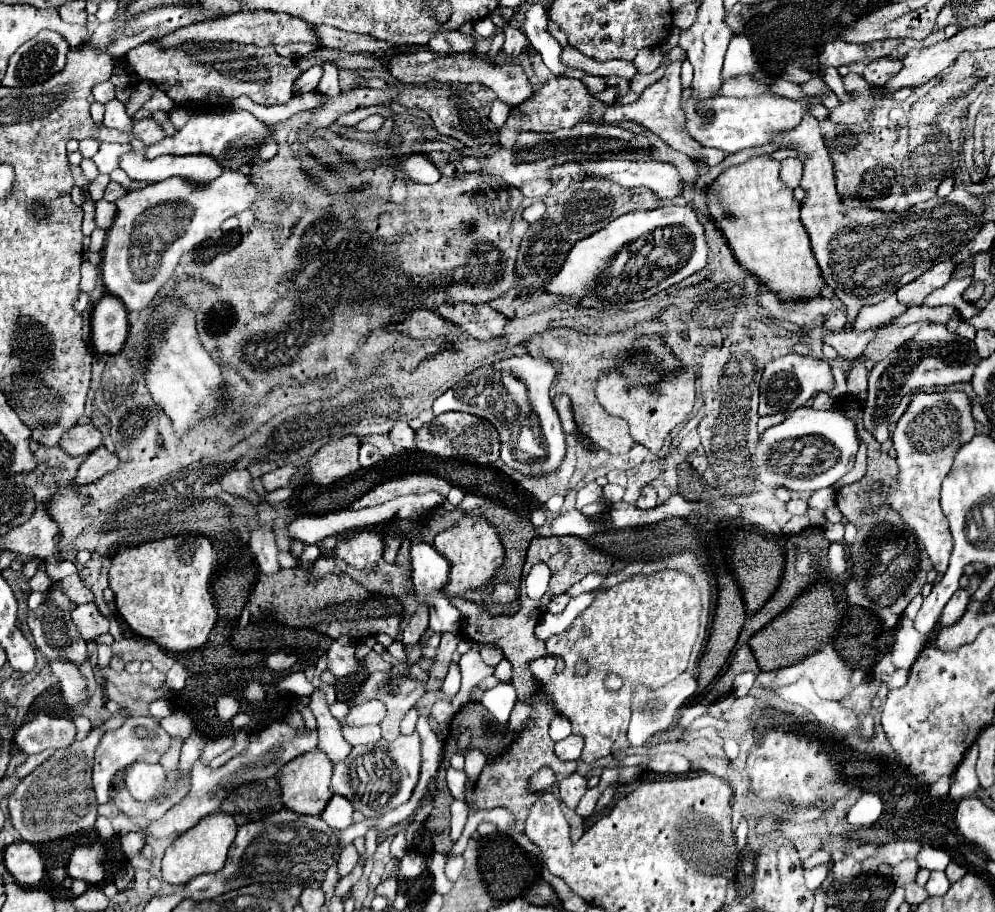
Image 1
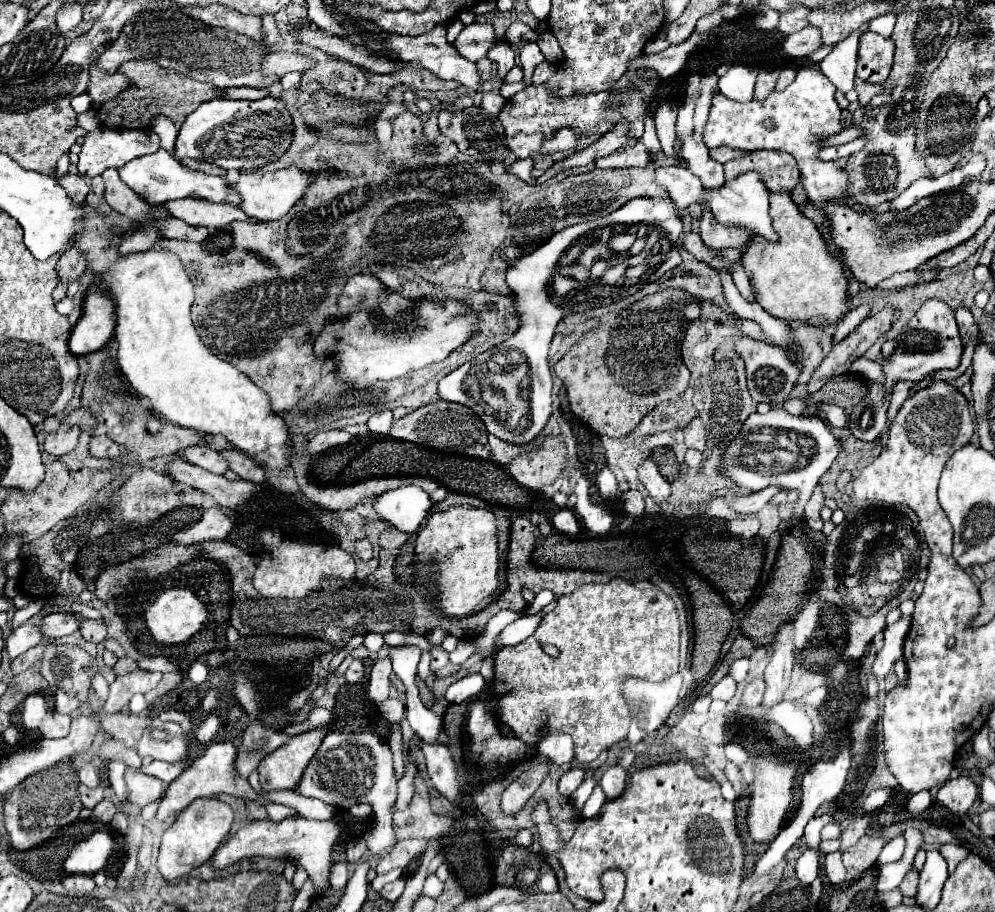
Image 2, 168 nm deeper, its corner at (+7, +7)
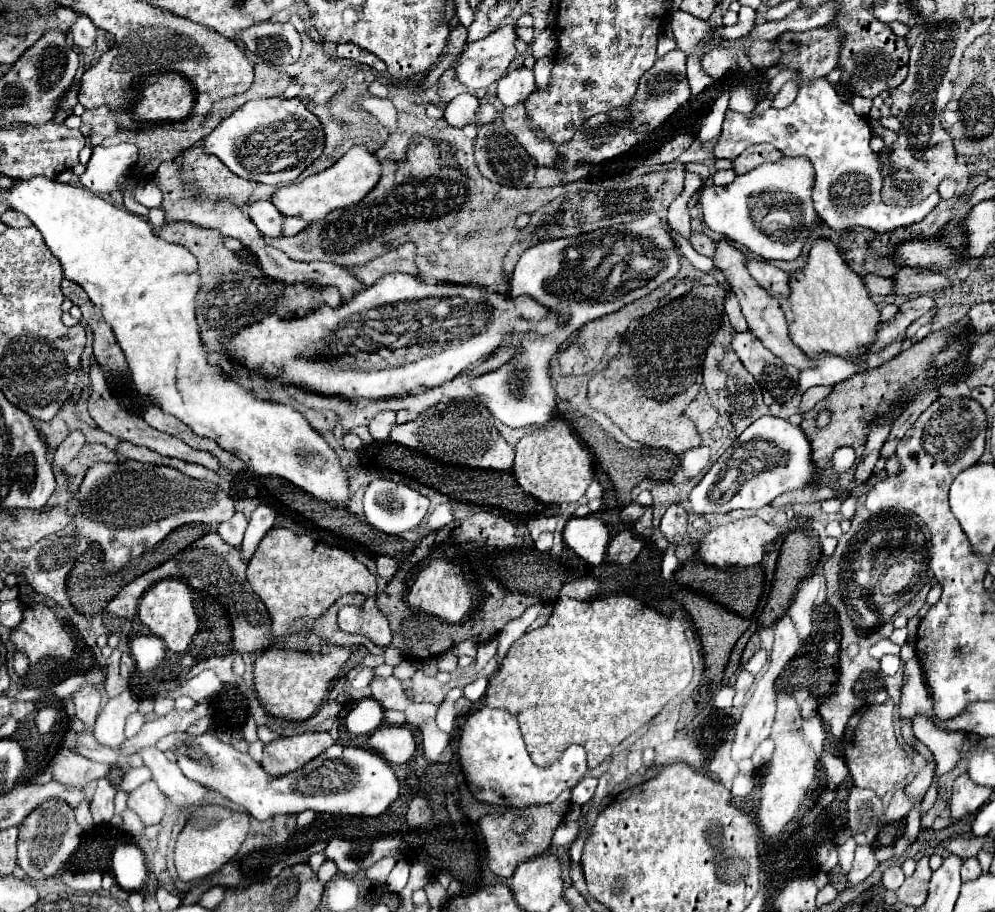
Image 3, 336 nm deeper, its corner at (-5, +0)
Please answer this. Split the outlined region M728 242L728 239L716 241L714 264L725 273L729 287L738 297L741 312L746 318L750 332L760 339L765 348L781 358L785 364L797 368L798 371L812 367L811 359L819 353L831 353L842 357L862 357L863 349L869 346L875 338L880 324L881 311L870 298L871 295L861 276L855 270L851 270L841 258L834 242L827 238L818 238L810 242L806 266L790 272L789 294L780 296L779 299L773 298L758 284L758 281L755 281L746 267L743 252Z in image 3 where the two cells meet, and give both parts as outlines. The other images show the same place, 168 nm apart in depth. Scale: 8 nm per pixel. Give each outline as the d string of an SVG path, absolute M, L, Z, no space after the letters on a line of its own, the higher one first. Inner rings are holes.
M818 238L809 245L806 266L790 272L789 294L779 297L790 338L810 359L819 353L862 357L863 349L875 338L881 311L870 298L861 276L841 258L834 242Z
M728 239L716 241L716 254L713 261L717 268L722 269L725 273L729 287L738 297L742 308L741 312L746 318L750 332L756 335L763 346L781 358L785 364L794 366L798 371L812 367L809 356L803 354L802 350L799 350L799 346L795 345L795 342L790 338L788 322L780 308L779 299L773 298L767 290L758 284L758 281L755 281L746 267L743 252L728 242Z

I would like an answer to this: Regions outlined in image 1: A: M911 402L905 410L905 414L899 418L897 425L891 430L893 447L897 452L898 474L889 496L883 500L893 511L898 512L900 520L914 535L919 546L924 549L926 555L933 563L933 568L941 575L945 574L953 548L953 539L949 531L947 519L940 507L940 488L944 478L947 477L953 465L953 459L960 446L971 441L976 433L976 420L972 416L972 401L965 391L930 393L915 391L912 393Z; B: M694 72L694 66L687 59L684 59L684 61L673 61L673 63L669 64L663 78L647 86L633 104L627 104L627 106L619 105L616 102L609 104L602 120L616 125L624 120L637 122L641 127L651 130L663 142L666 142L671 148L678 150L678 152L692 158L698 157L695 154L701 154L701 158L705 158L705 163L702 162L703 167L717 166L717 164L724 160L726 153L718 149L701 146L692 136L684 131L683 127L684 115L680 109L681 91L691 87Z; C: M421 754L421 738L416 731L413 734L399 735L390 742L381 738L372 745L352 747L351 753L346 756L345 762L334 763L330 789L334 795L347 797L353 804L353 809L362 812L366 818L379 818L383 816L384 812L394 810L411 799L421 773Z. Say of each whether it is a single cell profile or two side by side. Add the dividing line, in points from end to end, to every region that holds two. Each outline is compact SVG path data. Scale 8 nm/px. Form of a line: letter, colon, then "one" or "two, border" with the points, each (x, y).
A: one
B: two, border (682, 61), (680, 64), (679, 81), (683, 89)
C: one

